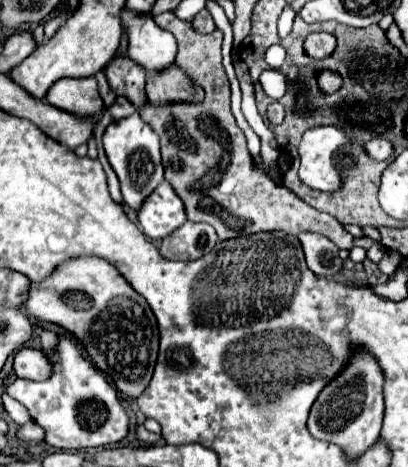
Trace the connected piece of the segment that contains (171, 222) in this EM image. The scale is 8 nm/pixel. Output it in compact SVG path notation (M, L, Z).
M163 181L163 185L159 185L151 197L147 197L137 215L141 229L149 239L163 239L187 221L183 201L167 181Z

